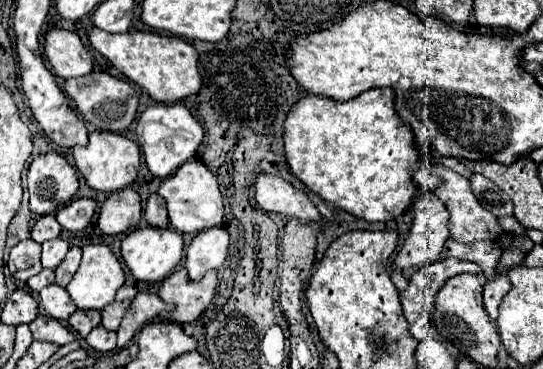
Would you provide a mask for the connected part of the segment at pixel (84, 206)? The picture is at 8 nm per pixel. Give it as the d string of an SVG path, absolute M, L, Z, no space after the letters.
M79 198L79 200L73 200L71 204L63 206L61 210L57 210L55 218L63 226L63 230L79 232L89 226L93 212L95 212L95 200Z

